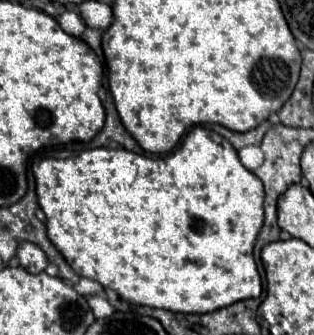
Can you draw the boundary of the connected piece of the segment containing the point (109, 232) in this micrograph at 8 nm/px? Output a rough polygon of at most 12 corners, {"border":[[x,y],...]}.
{"border":[[219,133],[33,161],[47,235],[121,299],[259,297],[263,183]]}

